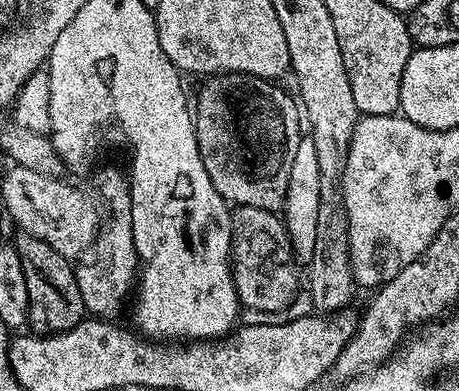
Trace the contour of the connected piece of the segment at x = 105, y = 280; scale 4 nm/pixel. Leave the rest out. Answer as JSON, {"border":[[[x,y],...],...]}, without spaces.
{"border":[[[104,167],[97,172],[98,191],[110,202],[111,213],[118,216],[108,220],[107,223],[105,220],[88,258],[82,261],[87,263],[79,262],[74,272],[80,285],[80,297],[84,297],[87,312],[94,317],[114,317],[114,314],[125,305],[126,298],[129,295],[131,298],[136,287],[136,272],[140,267],[136,245],[132,241],[130,180],[123,168],[121,171],[118,167]]]}

